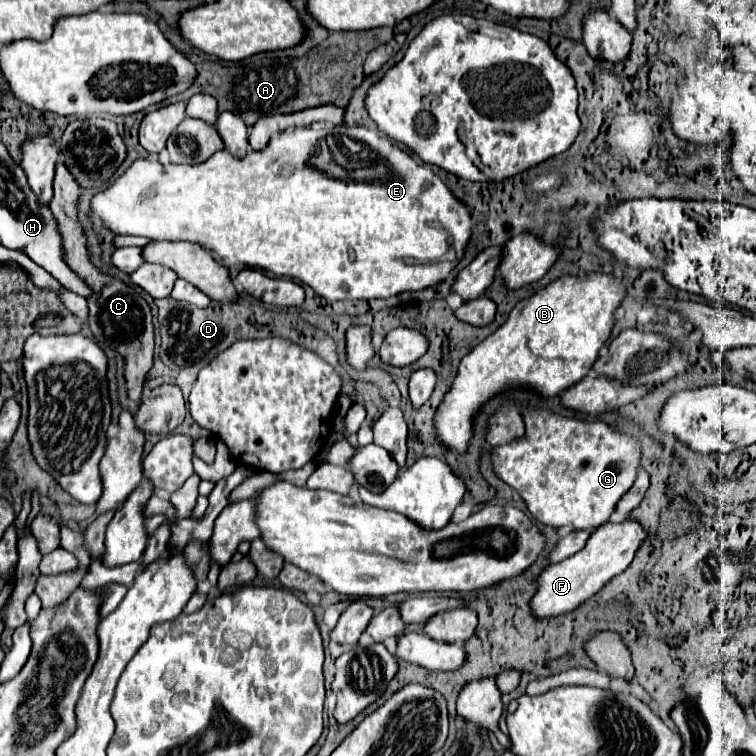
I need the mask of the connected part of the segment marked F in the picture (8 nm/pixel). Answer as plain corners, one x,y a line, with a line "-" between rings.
625,518
623,522
617,522
617,524
605,522
603,526
599,526
587,540
583,550
565,558
559,564
549,566
541,574
539,590
531,600
533,614
539,618
551,618
581,606
587,598
599,592
611,578
621,574
631,564
631,560
635,558
635,552
645,542
645,538
647,538
647,530
635,518

